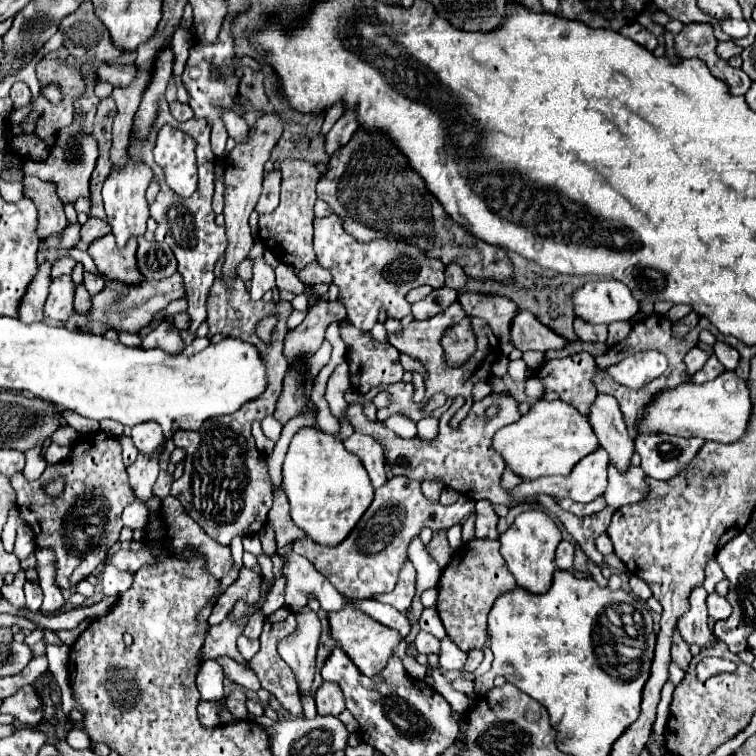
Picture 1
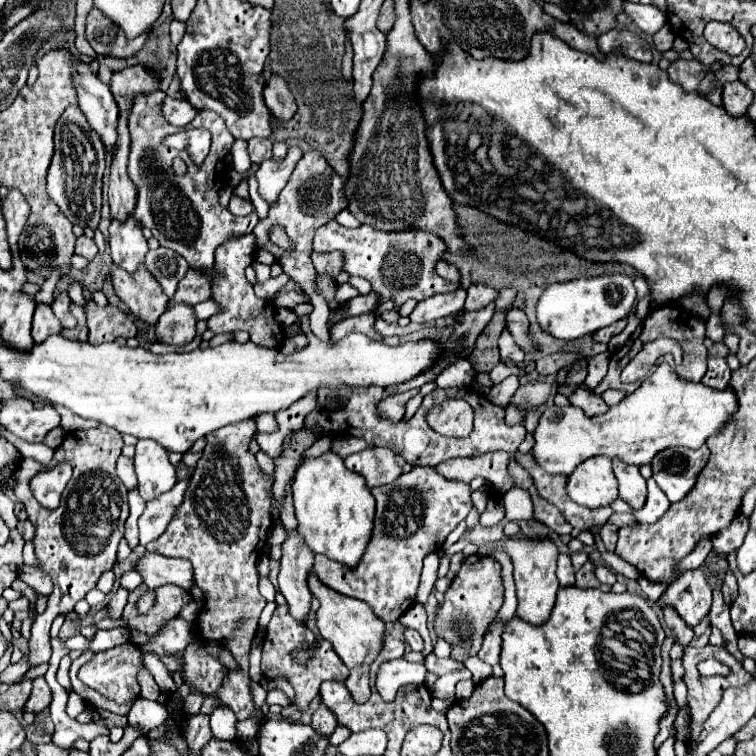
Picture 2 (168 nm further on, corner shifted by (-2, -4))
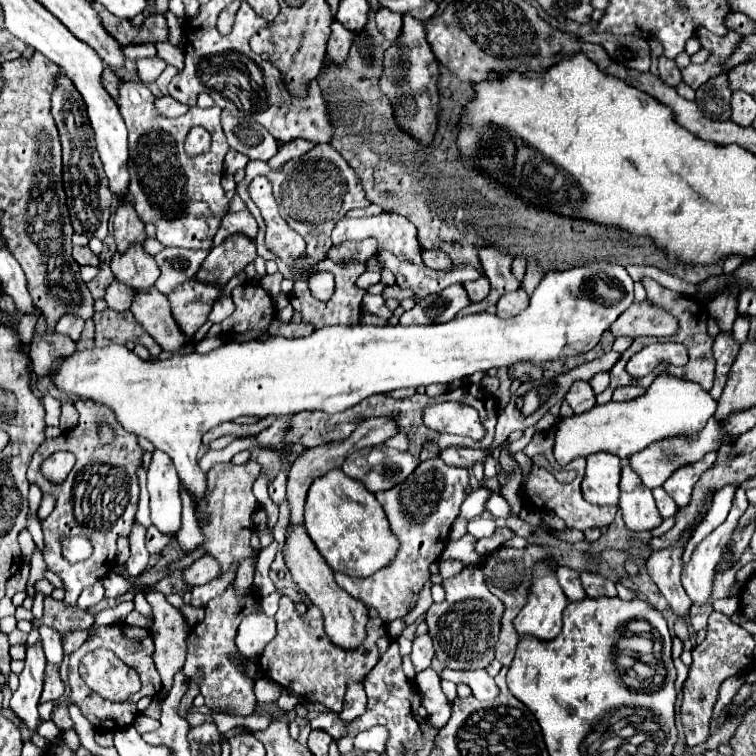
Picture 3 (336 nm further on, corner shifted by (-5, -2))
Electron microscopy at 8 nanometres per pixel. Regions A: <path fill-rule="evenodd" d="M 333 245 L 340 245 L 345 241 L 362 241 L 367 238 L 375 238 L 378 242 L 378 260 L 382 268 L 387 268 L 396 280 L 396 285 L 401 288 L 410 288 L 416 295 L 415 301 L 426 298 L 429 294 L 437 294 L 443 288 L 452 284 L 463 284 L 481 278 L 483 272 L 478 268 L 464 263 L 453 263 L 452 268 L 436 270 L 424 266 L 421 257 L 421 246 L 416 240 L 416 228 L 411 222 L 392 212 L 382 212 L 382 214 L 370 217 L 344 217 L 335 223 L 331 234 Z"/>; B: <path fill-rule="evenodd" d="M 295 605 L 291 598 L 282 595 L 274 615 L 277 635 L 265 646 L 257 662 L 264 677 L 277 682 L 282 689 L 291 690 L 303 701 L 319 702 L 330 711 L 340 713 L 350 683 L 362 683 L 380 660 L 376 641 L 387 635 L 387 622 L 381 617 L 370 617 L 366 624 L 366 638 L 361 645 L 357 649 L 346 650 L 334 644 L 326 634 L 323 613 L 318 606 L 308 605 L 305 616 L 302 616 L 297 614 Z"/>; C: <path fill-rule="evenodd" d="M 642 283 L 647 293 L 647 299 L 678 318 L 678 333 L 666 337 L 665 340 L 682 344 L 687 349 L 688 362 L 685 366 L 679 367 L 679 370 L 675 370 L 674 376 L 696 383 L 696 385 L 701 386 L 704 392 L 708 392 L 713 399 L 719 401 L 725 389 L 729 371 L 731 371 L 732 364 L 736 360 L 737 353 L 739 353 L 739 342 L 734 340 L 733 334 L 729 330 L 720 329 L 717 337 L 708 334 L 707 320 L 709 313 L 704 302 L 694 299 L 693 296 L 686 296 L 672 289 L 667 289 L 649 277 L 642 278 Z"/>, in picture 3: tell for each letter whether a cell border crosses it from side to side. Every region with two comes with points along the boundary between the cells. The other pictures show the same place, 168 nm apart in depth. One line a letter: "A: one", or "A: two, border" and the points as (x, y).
A: one
B: one
C: two, border (714, 337), (711, 350), (715, 361), (715, 368), (713, 370), (713, 385), (709, 392)

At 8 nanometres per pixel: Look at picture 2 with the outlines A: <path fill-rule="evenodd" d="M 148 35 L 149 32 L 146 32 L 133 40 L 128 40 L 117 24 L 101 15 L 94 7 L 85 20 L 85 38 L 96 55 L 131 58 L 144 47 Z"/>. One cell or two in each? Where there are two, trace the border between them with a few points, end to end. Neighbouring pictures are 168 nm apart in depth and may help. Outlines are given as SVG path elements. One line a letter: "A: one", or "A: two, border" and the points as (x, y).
A: one

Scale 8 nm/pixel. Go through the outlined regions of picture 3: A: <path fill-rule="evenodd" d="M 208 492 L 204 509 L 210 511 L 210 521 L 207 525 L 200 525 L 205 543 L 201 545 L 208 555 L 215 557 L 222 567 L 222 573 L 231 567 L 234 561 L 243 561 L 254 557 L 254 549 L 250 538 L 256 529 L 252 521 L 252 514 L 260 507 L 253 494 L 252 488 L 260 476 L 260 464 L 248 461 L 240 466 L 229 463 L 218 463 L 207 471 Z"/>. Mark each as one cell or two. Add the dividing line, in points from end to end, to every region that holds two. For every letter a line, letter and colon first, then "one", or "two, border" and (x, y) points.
A: one

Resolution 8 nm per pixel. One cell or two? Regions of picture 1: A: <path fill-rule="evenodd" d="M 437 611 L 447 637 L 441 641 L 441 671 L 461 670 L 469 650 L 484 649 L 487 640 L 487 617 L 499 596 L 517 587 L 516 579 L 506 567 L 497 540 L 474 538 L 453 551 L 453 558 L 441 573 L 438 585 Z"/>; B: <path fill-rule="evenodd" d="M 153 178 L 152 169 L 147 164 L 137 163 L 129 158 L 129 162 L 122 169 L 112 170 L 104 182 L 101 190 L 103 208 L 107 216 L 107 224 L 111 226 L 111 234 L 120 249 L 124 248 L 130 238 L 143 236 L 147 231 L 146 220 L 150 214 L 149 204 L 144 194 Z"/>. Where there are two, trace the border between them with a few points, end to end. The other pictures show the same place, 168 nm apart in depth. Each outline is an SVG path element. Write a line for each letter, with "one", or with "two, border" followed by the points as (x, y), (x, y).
A: two, border (447, 637), (457, 645), (467, 653)
B: one

